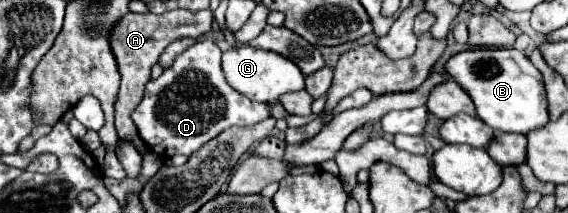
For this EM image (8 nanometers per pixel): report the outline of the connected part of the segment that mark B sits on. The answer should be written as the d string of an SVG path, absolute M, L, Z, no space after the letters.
M477 48L455 54L445 64L447 74L459 82L475 102L477 116L497 132L527 134L549 122L547 96L541 72L515 48Z

